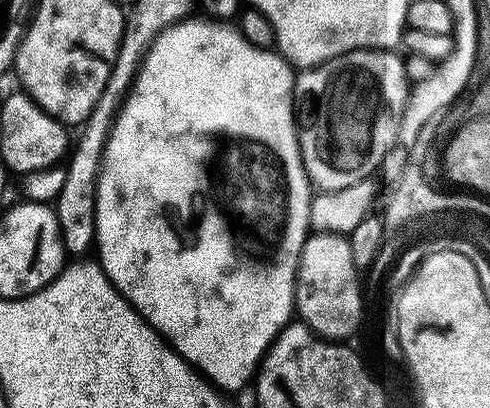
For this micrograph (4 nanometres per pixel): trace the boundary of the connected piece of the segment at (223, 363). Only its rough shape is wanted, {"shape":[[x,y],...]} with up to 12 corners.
{"shape":[[156,35],[95,184],[107,278],[220,391],[292,321],[292,63]]}

